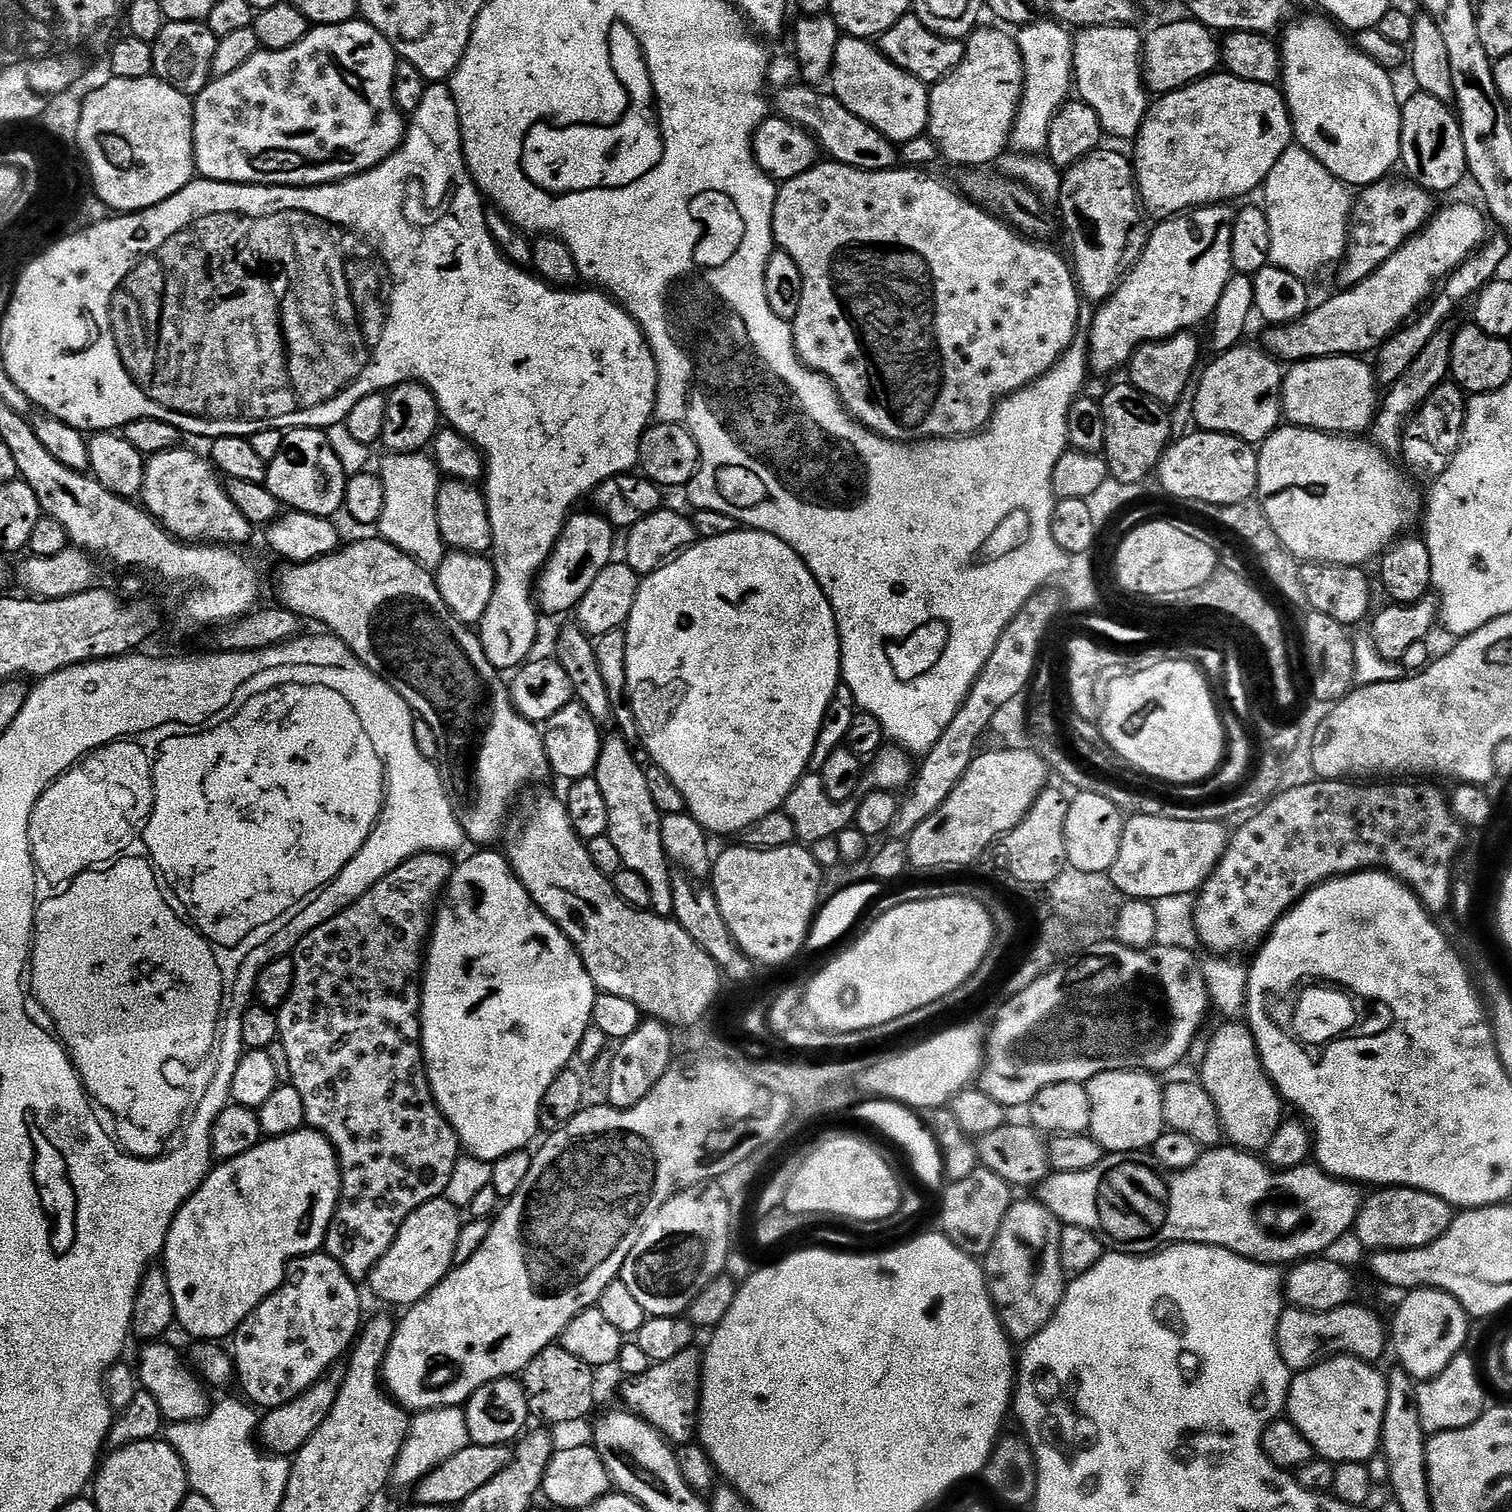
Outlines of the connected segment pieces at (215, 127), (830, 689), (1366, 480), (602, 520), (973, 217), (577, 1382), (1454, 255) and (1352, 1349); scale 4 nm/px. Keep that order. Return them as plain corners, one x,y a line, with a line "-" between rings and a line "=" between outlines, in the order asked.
362,18
347,20
345,24
321,24
313,27
302,38
302,42
286,50
257,50
250,58
250,62
246,62
246,66
238,66
238,70
234,70
234,74
226,74
226,78
209,80
208,85
194,97
192,125
197,173
203,179
217,180
223,184
266,184
290,188
314,188
318,184
335,184
338,180
360,176
366,170
378,166
388,156
393,156
404,140
406,120
397,108
392,93
397,63
398,57
390,41
=
737,530
730,534
722,534
718,538
710,538
709,540
697,539
695,544
685,548
675,558
661,563
656,571
641,579
640,588
634,598
634,610
630,610
630,618
626,625
624,637
626,638
626,678
628,679
627,699
630,701
630,708
632,704
633,714
636,715
636,724
640,727
640,736
644,739
644,748
648,751
649,758
652,759
649,761
655,767
664,771
670,778
670,782
674,782
674,786
678,786
678,790
682,790
682,798
684,799
684,806
688,815
695,818
704,827
705,832
709,834
717,832
720,836
728,836
731,832
742,834
750,826
754,826
754,822
766,818
766,814
781,811
784,807
784,799
790,794
790,790
794,790
794,786
809,771
812,755
814,754
814,746
818,742
820,731
826,718
826,710
842,684
840,674
840,635
836,629
836,615
826,598
826,594
822,590
822,586
816,581
814,574
806,566
804,559
790,545
782,542
782,538
774,538
774,534
766,534
765,532
757,532
755,530
=
1280,426
1277,427
1275,432
1272,432
1262,441
1258,448
1258,455
1260,458
1258,462
1258,486
1256,487
1258,503
1260,507
1263,508
1266,518
1270,522
1270,526
1276,531
1280,541
1284,543
1284,549
1296,557
1297,561
1315,562
1318,564
1367,565
1366,562
1371,556
1373,556
1373,558
1379,557
1381,553
1391,548
1401,533
1405,531
1403,528
1412,520
1412,511
1415,510
1416,504
1412,501
1411,486
1404,481
1405,473
1401,471
1399,467
1396,469
1395,466
1388,461
1391,459
1367,439
1341,436
1331,432
1315,432
1309,428
=
577,511
568,517
560,541
554,546
550,558
540,569
538,577
538,604
545,613
571,613
586,598
586,590
594,583
594,578
602,574
608,564
613,563
612,547
616,544
617,529
599,512
=
818,162
818,163
817,163
817,164
816,164
816,165
814,165
814,166
813,166
813,167
812,167
812,168
811,168
811,169
810,169
810,170
806,170
806,171
805,171
805,172
803,172
803,173
802,173
802,174
798,174
798,178
790,178
790,179
789,179
789,180
786,180
786,181
783,181
783,183
781,183
781,184
780,184
780,185
779,185
779,188
778,188
778,191
777,191
777,193
776,193
776,205
775,205
775,206
774,206
774,210
773,210
773,211
772,211
772,235
773,235
773,237
774,237
774,240
775,240
775,243
776,243
776,244
777,244
777,245
778,245
778,248
779,248
779,251
781,251
781,252
785,252
785,253
786,253
786,254
790,254
790,258
794,258
794,262
796,262
796,263
797,263
797,264
798,264
798,270
799,270
799,271
800,271
800,273
801,273
801,274
802,274
802,278
803,278
803,279
804,279
804,289
803,289
803,290
802,290
802,306
798,306
798,314
797,314
797,315
796,315
796,318
795,318
795,320
793,320
793,321
791,321
791,326
792,326
792,334
793,334
793,340
794,340
794,342
795,342
795,343
796,343
796,352
797,352
797,353
798,353
798,354
799,354
799,355
800,355
800,361
802,361
802,362
803,362
803,363
804,363
804,365
805,365
805,366
807,366
807,367
808,367
808,368
810,368
810,369
812,369
812,371
814,371
814,372
820,372
820,373
822,373
822,374
823,374
823,375
824,375
824,376
825,376
825,377
826,377
826,378
827,378
827,380
829,380
829,381
830,381
830,383
832,383
832,384
833,384
833,385
834,385
834,387
835,387
835,388
836,388
836,393
838,393
838,395
839,395
839,396
840,396
840,402
841,402
841,404
843,404
843,405
844,405
844,408
845,408
845,410
846,410
846,411
847,411
847,412
849,412
849,413
850,413
850,415
852,415
852,417
854,417
854,418
855,418
855,419
856,419
856,423
857,423
857,424
862,424
862,425
864,425
864,427
866,427
866,428
868,428
868,429
869,429
869,430
871,430
871,431
872,431
872,432
877,432
877,433
878,433
878,434
879,434
879,436
885,436
885,437
886,437
886,438
887,438
887,440
899,440
899,441
901,441
901,442
915,442
915,441
917,441
917,440
947,440
947,439
948,439
948,437
949,437
949,436
971,436
971,435
972,435
972,433
973,433
973,432
978,432
978,431
981,431
981,430
983,430
983,429
985,429
985,428
987,428
987,426
988,426
988,419
989,419
989,418
990,418
990,417
992,417
992,411
993,411
993,410
994,410
994,409
995,409
995,408
996,408
996,405
997,405
997,404
999,404
999,403
1000,403
1000,401
1001,401
1001,400
1003,400
1003,399
1004,399
1004,397
1005,397
1005,396
1008,396
1008,395
1009,395
1009,394
1010,394
1010,393
1012,393
1012,392
1016,392
1016,391
1018,391
1018,389
1020,389
1020,388
1025,388
1025,386
1027,386
1027,385
1028,385
1028,384
1033,384
1033,383
1034,383
1034,381
1035,381
1035,380
1037,380
1037,379
1038,379
1038,377
1039,377
1039,376
1041,376
1041,375
1042,375
1042,374
1046,374
1046,373
1047,373
1047,372
1048,372
1048,371
1050,371
1050,370
1051,370
1051,368
1053,368
1053,367
1054,367
1054,366
1055,366
1055,365
1056,365
1056,362
1057,362
1057,360
1059,360
1059,359
1060,359
1060,357
1061,357
1061,356
1063,356
1063,354
1064,354
1064,352
1065,352
1065,351
1066,351
1066,350
1067,350
1067,349
1068,349
1068,348
1069,348
1069,347
1070,347
1070,346
1071,346
1071,345
1072,345
1072,341
1073,341
1073,340
1075,340
1075,339
1076,339
1076,337
1077,337
1077,335
1078,335
1078,329
1076,329
1076,323
1078,323
1078,322
1079,322
1079,320
1080,320
1080,304
1081,304
1081,305
1082,305
1082,297
1081,297
1081,295
1080,295
1080,293
1079,293
1079,291
1078,291
1078,285
1077,285
1077,283
1076,283
1076,278
1075,278
1075,275
1074,275
1074,273
1073,273
1073,271
1072,271
1072,269
1071,269
1071,267
1070,267
1070,264
1069,264
1069,261
1068,261
1068,260
1067,260
1067,259
1065,259
1065,257
1064,257
1064,260
1063,260
1063,258
1062,258
1062,257
1060,257
1060,256
1059,256
1059,254
1058,254
1058,253
1056,253
1056,252
1055,252
1055,250
1054,250
1054,249
1052,249
1052,248
1047,248
1047,246
1046,246
1046,245
1044,245
1044,244
1040,244
1040,243
1044,243
1044,242
1037,242
1037,241
1036,241
1036,240
1035,240
1035,239
1032,239
1032,238
1029,238
1029,237
1028,237
1028,236
1027,236
1027,235
1024,235
1024,234
1021,234
1021,233
1020,233
1020,232
1019,232
1019,231
1017,231
1017,229
1015,229
1015,228
1013,228
1013,227
1011,227
1011,226
1009,226
1009,225
1008,225
1008,224
1007,224
1007,223
1005,223
1005,221
1004,221
1004,220
1003,220
1003,219
1001,219
1001,217
1000,217
1000,216
999,216
999,215
996,215
996,214
993,214
993,213
992,213
992,212
991,212
991,211
989,211
989,209
988,209
988,208
987,208
987,207
984,207
984,208
985,208
985,209
984,209
984,208
979,208
979,206
978,206
978,205
976,205
976,204
975,204
975,202
974,202
974,201
972,201
972,200
967,200
967,198
966,198
966,197
964,197
964,196
959,196
959,194
958,194
958,193
956,193
956,192
955,192
955,190
954,190
954,189
952,189
952,188
951,188
951,186
950,186
950,185
948,185
948,184
943,184
943,182
942,182
942,181
940,181
940,180
939,180
939,178
938,178
938,177
936,177
936,176
927,176
927,174
926,174
926,173
924,173
924,172
927,172
927,171
924,171
924,170
913,170
913,169
912,169
912,168
911,168
911,167
908,167
908,166
904,166
904,167
901,167
901,168
900,168
900,169
899,169
899,170
889,170
889,171
887,171
887,172
867,172
867,171
866,171
866,170
858,170
858,169
857,169
857,168
855,168
855,167
854,167
854,166
846,166
846,165
845,165
845,164
838,164
838,163
835,163
835,162
827,162
827,163
828,163
828,164
824,164
824,162
=
559,1344
542,1350
528,1363
520,1378
527,1396
529,1415
535,1421
538,1419
550,1424
572,1424
586,1417
596,1406
593,1372
588,1363
582,1362
=
1452,204
1441,212
1439,209
1416,235
1362,283
1337,291
1337,296
1330,297
1317,308
1316,305
1309,307
1292,324
1269,327
1263,347
1280,362
1356,356
1379,348
1421,311
1437,285
1447,280
1459,264
1466,262
1466,258
1489,239
1489,217
1477,208
1472,204
=
1359,1302
1343,1304
1340,1308
1325,1312
1309,1312
1306,1308
1285,1307
1276,1331
1276,1345
1282,1354
1282,1362
1286,1362
1286,1366
1291,1368
1293,1373
1304,1372
1320,1363
1322,1358
1334,1356
1357,1356
1359,1360
1376,1362
1384,1352
1384,1344
1386,1348
1385,1321
1383,1324
1370,1309
1363,1308

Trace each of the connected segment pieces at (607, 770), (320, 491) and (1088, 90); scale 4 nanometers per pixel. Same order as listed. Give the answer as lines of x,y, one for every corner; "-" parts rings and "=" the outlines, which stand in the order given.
620,736
603,737
600,746
600,757
595,770
598,786
602,786
602,795
606,797
606,810
610,814
606,835
618,854
622,854
625,868
634,870
634,874
642,874
646,878
646,886
650,886
652,895
651,911
665,918
671,917
674,906
668,855
662,846
662,830
660,821
662,813
654,806
654,798
650,798
650,786
646,786
645,765
636,761
632,748
=
293,428
285,431
284,441
278,454
274,459
267,461
267,465
266,487
285,509
329,518
335,517
335,512
339,513
343,509
348,476
345,475
342,462
338,460
338,456
331,449
327,431
318,428
=
1122,24
1082,28
1072,41
1074,88
1079,99
1098,114
1098,122
1107,135
1109,132
1114,139
1128,142
1135,141
1150,107
1142,77
1142,36
1134,29

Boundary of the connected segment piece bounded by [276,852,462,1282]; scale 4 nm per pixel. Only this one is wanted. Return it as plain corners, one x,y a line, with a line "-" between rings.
423,852
403,860
390,874
386,874
362,898
358,898
346,910
306,934
296,944
291,953
294,962
294,986
286,1002
276,1012
276,1021
280,1027
279,1047
284,1047
284,1060
288,1063
288,1076
293,1088
302,1094
304,1118
309,1128
321,1132
332,1144
337,1158
340,1159
340,1202
332,1216
332,1225
324,1239
323,1251
332,1256
346,1270
352,1280
363,1281
372,1273
372,1268
390,1250
402,1222
418,1206
443,1197
446,1186
454,1174
454,1166
462,1155
460,1140
450,1122
440,1112
432,1088
428,1084
428,1073
424,1071
424,1050
420,1047
420,989
422,987
422,969
426,959
426,945
434,923
437,907
447,889
448,879
452,877
453,861
442,852

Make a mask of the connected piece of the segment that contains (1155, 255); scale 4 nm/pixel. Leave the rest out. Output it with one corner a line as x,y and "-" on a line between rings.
1227,203
1223,204
1206,204
1202,208
1191,209
1187,214
1177,214
1171,218
1164,218
1159,221
1160,224
1156,229
1151,229
1150,235
1147,237
1144,250
1140,257
1136,259
1136,265
1128,271
1128,275
1116,285
1116,289
1112,291
1112,295
1099,305
1100,308
1096,312
1096,317
1092,320
1092,332
1087,333
1088,351
1090,353
1090,368
1093,373
1096,372
1112,372
1115,368
1123,369
1128,363
1128,359
1134,355
1144,344
1149,344
1151,340
1169,340
1174,334
1179,332
1187,332
1195,329
1195,324
1200,324
1209,319
1218,306
1218,300
1222,296
1226,284
1231,279
1234,269
1232,266
1232,221
1234,212

